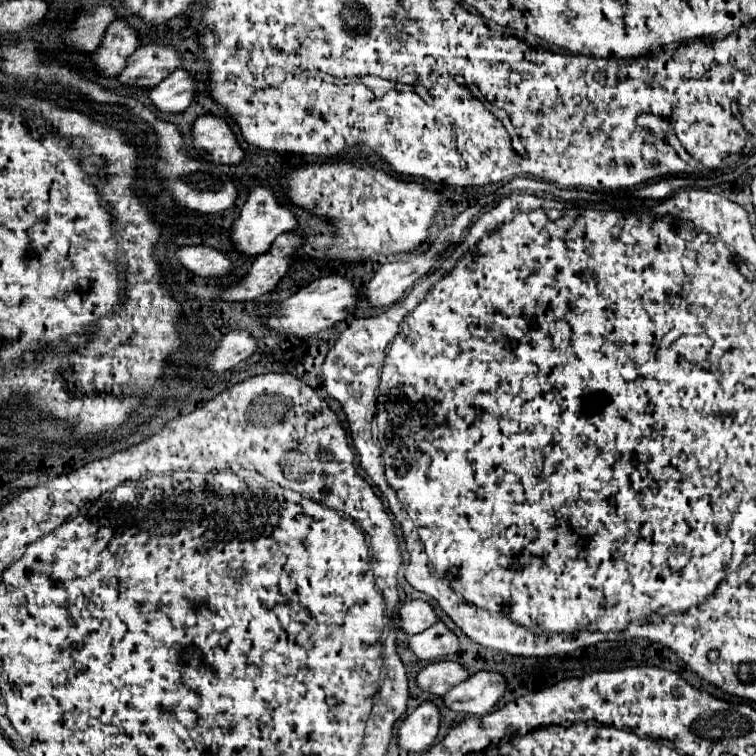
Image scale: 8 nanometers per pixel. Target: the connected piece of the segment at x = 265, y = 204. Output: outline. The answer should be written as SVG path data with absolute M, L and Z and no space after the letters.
M257 184L251 192L249 198L241 210L241 216L237 218L237 222L233 224L233 232L231 232L231 240L237 246L237 250L241 250L247 256L257 256L269 250L269 246L273 244L273 240L283 234L289 232L297 226L297 216L291 212L291 208L287 204L283 204L279 198L275 198L275 192L269 186Z

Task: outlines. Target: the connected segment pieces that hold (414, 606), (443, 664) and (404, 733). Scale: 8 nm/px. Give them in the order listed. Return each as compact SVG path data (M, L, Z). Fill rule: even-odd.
M411 600L403 604L399 610L399 616L401 616L401 630L409 636L427 630L439 620L435 614L435 608L427 600Z
M441 660L423 668L417 674L417 684L423 692L431 696L445 696L449 688L461 684L461 680L467 680L469 676L471 672L463 664L453 660Z
M423 702L399 728L399 746L421 752L433 744L441 726L441 712L435 702Z

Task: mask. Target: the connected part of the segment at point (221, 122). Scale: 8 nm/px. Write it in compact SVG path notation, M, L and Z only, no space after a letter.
M205 114L197 118L193 126L193 146L207 152L207 160L219 164L237 166L245 158L245 150L241 148L233 128L223 116L215 114Z

